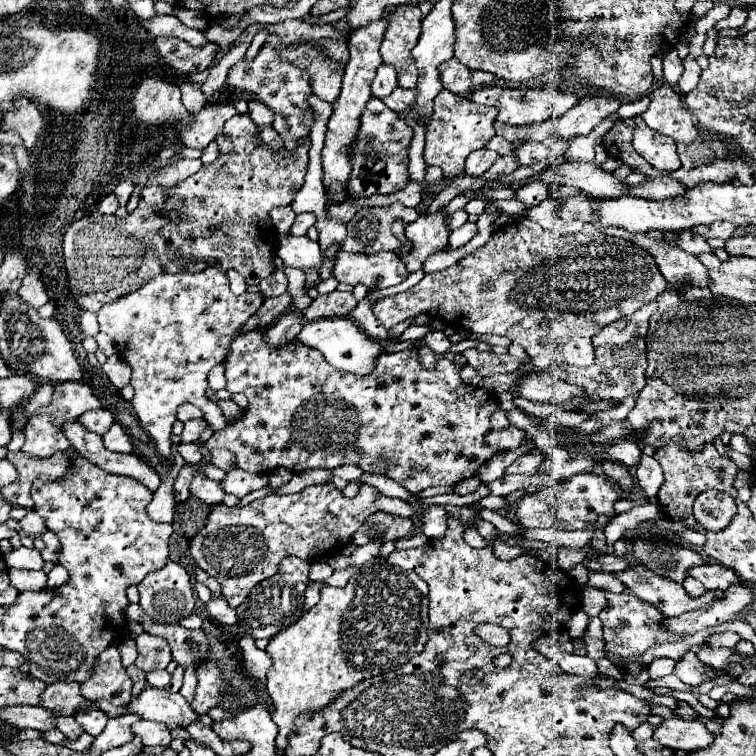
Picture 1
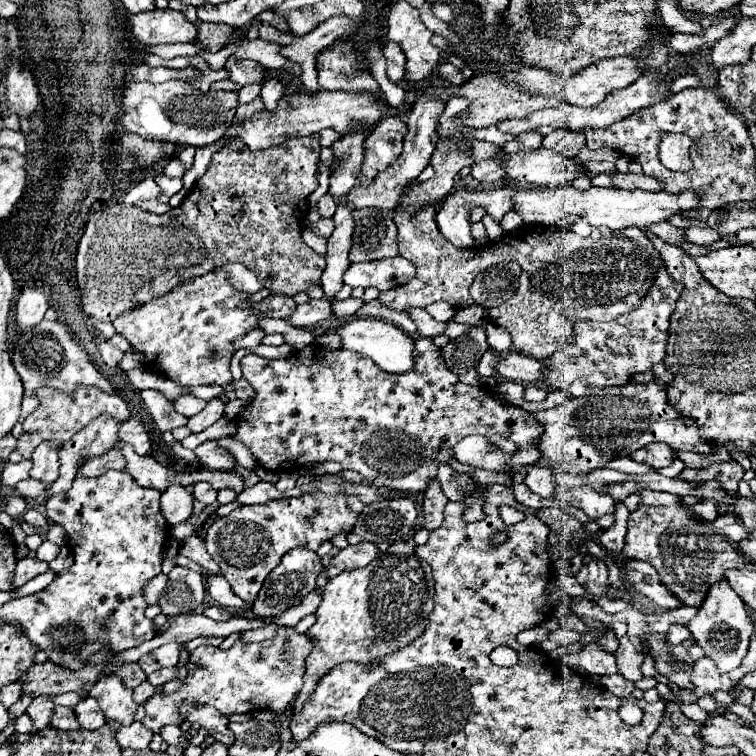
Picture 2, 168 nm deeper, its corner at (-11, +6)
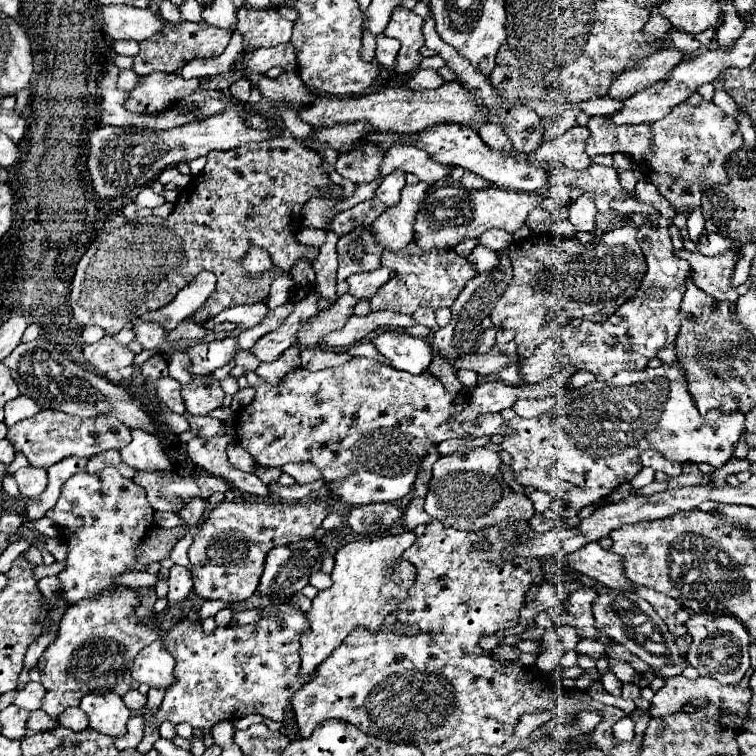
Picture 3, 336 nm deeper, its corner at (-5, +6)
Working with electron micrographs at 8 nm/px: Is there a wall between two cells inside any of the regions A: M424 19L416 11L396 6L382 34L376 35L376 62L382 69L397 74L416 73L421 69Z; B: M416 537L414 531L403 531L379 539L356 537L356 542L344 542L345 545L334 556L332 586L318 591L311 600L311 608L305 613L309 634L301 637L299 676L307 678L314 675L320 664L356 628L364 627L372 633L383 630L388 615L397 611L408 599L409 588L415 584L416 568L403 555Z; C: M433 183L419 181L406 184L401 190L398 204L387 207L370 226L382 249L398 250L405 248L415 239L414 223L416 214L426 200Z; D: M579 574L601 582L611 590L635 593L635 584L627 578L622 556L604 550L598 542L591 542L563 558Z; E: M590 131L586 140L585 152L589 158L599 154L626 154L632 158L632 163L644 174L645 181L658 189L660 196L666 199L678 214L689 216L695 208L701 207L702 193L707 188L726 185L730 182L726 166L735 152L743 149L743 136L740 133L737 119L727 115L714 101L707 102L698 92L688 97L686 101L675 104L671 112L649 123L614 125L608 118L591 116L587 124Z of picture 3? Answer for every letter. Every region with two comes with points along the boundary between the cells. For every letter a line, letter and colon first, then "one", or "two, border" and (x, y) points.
A: two, border (383, 33), (395, 37), (400, 42), (394, 70)
B: one
C: one
D: one
E: one

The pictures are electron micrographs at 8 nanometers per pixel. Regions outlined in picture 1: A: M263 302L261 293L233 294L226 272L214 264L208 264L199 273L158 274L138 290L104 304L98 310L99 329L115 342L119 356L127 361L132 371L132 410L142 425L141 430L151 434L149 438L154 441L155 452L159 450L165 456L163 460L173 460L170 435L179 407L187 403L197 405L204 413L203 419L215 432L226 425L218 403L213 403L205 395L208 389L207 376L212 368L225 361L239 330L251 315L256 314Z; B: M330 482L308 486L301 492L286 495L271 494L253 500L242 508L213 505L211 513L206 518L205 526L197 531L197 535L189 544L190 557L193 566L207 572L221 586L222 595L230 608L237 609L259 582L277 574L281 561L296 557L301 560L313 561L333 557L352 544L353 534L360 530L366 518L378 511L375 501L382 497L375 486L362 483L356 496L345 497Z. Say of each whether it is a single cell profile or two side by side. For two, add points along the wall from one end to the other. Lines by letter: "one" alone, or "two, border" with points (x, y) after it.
A: one
B: one

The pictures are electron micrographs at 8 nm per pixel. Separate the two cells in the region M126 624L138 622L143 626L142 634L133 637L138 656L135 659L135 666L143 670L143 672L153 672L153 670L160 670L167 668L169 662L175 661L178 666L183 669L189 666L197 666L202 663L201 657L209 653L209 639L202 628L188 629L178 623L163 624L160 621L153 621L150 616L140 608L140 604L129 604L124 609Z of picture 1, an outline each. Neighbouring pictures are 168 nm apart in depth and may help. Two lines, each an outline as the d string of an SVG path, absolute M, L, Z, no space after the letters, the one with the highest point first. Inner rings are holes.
M129 604L124 609L126 624L132 622L138 622L143 626L143 630L154 636L162 636L167 642L172 653L172 660L175 661L178 666L182 666L183 669L189 668L189 666L197 666L202 663L201 657L209 653L209 639L206 636L205 631L202 628L188 629L178 623L163 624L160 621L153 621L150 616L147 616L145 612L140 608L140 604Z
M143 632L133 637L138 656L135 659L135 666L143 672L153 672L167 668L172 661L172 653L169 642L162 636L154 636L148 632Z

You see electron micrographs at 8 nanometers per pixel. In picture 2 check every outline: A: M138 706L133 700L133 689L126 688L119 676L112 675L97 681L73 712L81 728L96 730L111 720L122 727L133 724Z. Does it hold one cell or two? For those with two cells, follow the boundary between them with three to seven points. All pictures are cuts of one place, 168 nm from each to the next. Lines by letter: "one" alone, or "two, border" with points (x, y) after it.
A: two, border (87, 696), (90, 695), (98, 702), (103, 718), (107, 722)

